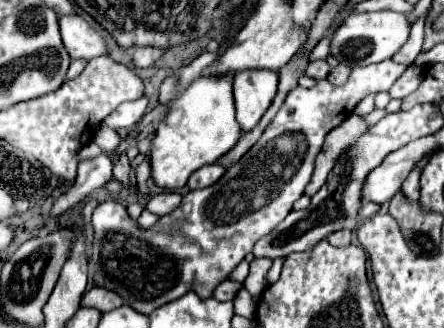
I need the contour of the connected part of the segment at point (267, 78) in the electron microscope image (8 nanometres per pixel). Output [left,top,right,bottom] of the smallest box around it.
[234,69,278,133]

